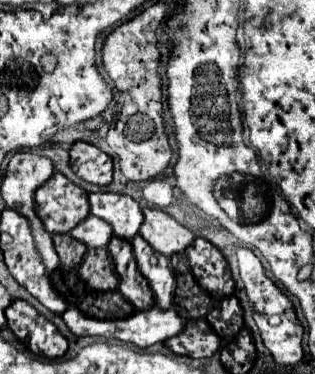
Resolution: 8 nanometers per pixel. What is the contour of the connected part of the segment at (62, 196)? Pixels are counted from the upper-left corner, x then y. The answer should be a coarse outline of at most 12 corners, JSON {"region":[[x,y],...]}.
{"region":[[55,172],[37,190],[51,234],[89,216],[87,192]]}

